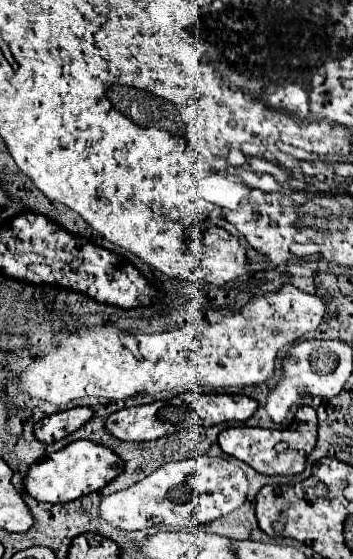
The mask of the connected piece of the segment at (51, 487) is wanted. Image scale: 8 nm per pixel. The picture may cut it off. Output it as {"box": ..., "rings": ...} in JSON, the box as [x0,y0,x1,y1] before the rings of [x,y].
{"box":[24,440,124,502],"rings":[[[78,440],[68,444],[64,450],[54,452],[34,466],[30,466],[28,476],[24,478],[26,490],[40,502],[72,502],[80,496],[102,490],[108,482],[112,482],[124,470],[122,458],[106,446],[100,446],[90,440]]]}

